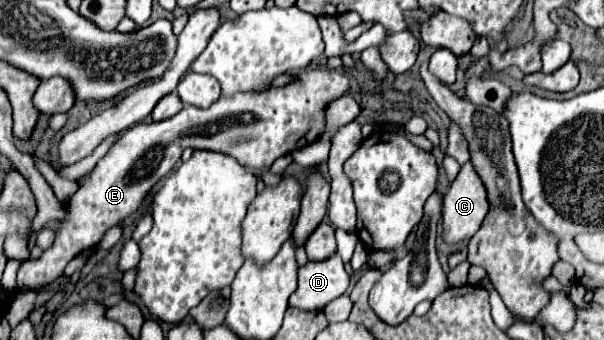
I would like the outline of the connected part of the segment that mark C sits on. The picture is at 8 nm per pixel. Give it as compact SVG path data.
M468 161L466 165L462 165L458 177L452 181L450 189L444 195L444 209L442 209L442 225L444 225L442 239L444 239L444 243L456 245L456 243L468 241L480 229L486 213L488 213L486 189L484 189L480 177L476 175L472 163Z

